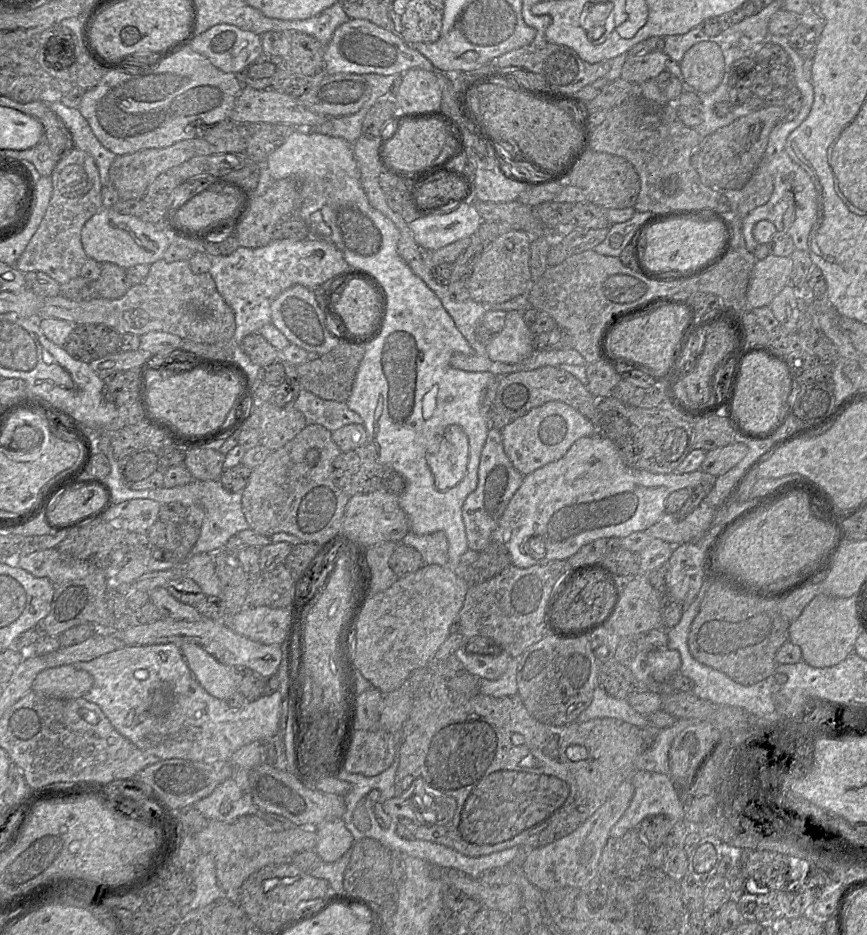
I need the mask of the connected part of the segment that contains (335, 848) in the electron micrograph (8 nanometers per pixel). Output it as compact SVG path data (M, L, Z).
M342 818L327 821L316 828L317 844L314 851L324 862L335 862L354 844L351 832Z

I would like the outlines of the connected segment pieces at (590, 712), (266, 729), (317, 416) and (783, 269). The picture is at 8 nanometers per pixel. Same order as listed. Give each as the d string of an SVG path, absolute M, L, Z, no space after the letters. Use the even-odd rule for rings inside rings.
M597 687L589 707L577 718L577 722L586 722L596 718L613 718L625 721L639 728L649 726L647 716L637 713L626 700L609 696L603 689Z
M173 643L125 646L91 661L69 665L87 671L93 678L93 685L84 698L99 706L119 734L160 760L227 761L242 746L254 741L269 741L278 731L283 700L278 690L272 695L263 695L253 702L247 702L241 709L233 710L226 700L211 696L197 682L180 646Z
M305 389L299 391L292 406L305 416L307 425L318 424L330 432L349 424L363 425L361 416L351 410L346 402L325 400Z
M769 255L756 261L750 272L747 306L756 309L770 306L773 299L790 284L792 260L790 257Z

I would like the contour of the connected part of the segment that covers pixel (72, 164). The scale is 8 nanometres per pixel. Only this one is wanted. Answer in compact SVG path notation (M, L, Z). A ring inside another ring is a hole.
M78 148L74 149L63 159L51 178L52 196L45 215L24 252L16 262L15 267L23 274L44 272L59 284L65 284L80 275L80 270L88 259L81 244L81 230L85 222L103 208L101 199L102 185L93 157Z

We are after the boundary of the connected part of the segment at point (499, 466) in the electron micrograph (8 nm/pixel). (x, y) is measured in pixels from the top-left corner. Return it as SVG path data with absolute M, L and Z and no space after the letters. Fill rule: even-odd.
M490 427L480 455L477 486L467 496L462 506L467 545L470 550L477 552L481 551L491 541L492 533L498 527L504 510L521 486L524 477L514 468L505 454L500 431Z

